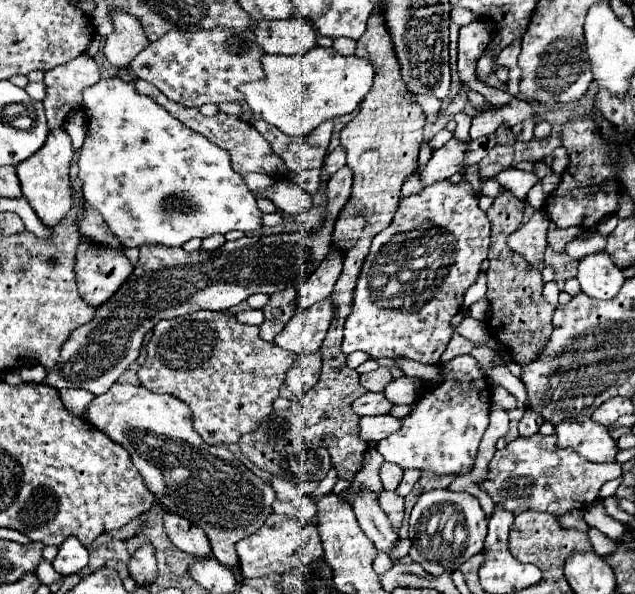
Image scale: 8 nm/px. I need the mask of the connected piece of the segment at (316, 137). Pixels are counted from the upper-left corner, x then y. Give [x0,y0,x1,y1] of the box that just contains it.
[250,120,332,196]

